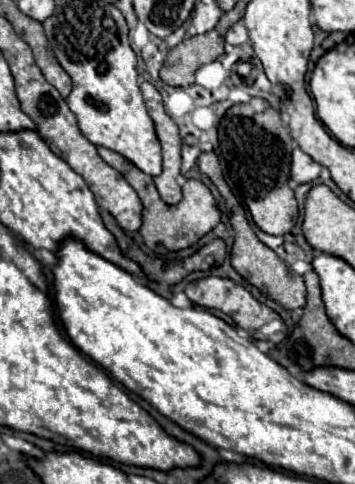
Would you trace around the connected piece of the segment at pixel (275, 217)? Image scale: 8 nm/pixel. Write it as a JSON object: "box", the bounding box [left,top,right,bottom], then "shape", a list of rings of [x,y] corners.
{"box":[219,98,297,234],"shape":[[[251,98],[247,104],[231,106],[219,124],[221,168],[231,192],[253,216],[253,222],[267,234],[287,234],[297,220],[297,200],[289,188],[289,164],[293,140],[281,126],[279,112],[267,100]]]}

